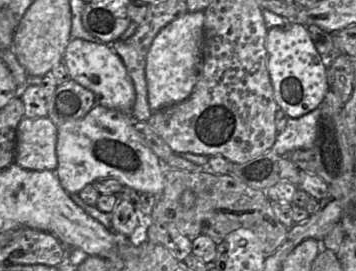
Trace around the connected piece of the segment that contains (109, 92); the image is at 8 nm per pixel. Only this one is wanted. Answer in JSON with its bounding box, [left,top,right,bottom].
[63,39,136,114]

